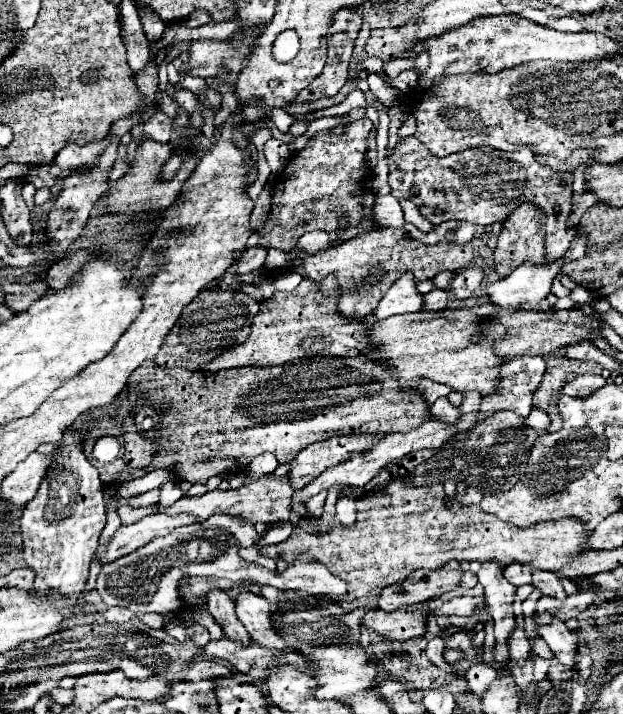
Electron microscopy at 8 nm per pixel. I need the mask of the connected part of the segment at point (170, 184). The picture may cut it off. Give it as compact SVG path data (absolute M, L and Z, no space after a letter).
M147 139L137 147L135 161L131 163L131 169L127 175L123 175L115 185L109 189L109 205L107 211L111 213L141 213L141 211L163 211L165 207L171 207L181 197L181 187L185 179L193 173L199 161L199 151L193 151L193 155L185 157L185 163L181 163L181 171L171 181L161 181L161 167L169 161L169 157L177 151L177 147L171 147L171 143L157 143Z

